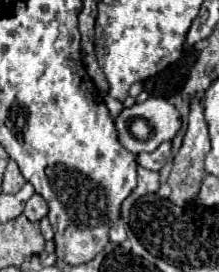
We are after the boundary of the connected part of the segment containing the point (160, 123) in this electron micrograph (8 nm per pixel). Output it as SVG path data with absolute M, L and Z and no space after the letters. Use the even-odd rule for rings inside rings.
M149 97L143 103L133 105L131 109L123 109L121 115L115 121L117 133L119 133L119 143L131 151L131 153L151 153L155 151L161 143L171 141L175 133L181 127L181 115L179 111L163 97ZM135 119L143 119L149 127L149 135L145 139L139 139L131 133L131 123Z

